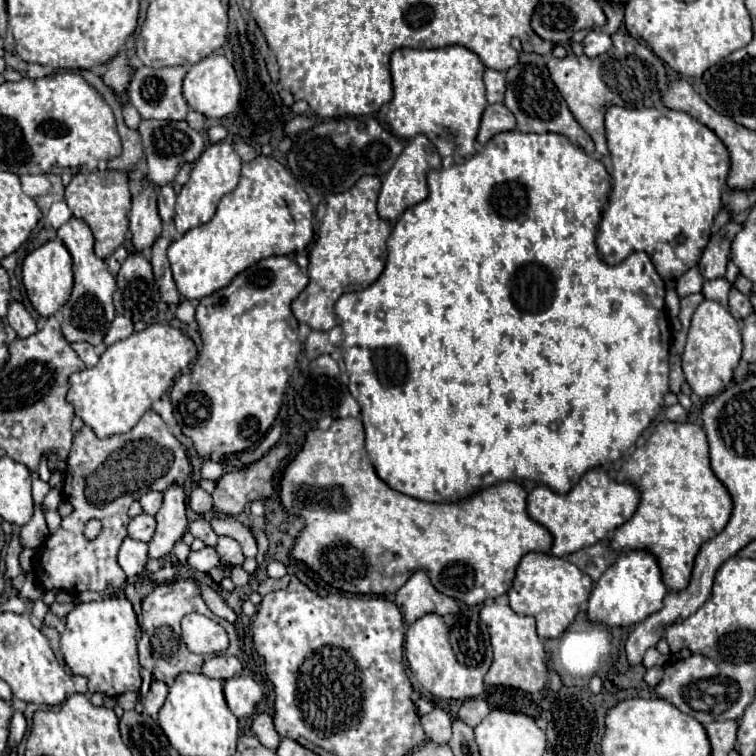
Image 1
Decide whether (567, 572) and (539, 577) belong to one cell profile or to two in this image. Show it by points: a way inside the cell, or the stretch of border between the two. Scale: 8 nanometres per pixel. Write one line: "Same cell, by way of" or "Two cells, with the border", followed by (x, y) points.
Same cell, by way of (559, 571), (549, 577)

